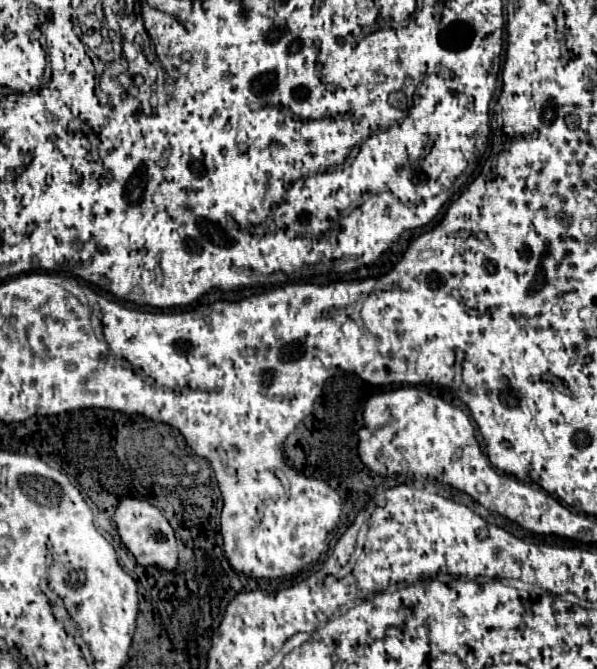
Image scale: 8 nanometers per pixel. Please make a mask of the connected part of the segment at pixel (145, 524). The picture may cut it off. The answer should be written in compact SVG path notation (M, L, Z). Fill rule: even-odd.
M124 499L120 501L116 515L114 515L120 539L130 549L130 553L136 557L136 561L144 567L156 565L164 571L174 571L178 567L178 545L174 537L174 529L166 521L166 517L148 501L140 499Z

